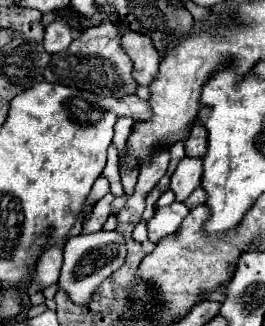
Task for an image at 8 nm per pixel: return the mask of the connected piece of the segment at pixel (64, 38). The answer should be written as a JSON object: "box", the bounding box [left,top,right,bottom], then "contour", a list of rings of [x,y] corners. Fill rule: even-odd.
{"box":[44,20,72,54],"contour":[[[54,20],[52,24],[46,26],[46,30],[44,30],[44,50],[48,54],[56,54],[56,52],[68,48],[70,42],[72,42],[72,32],[68,32],[68,28],[64,28],[64,24],[60,24],[60,20]]]}

